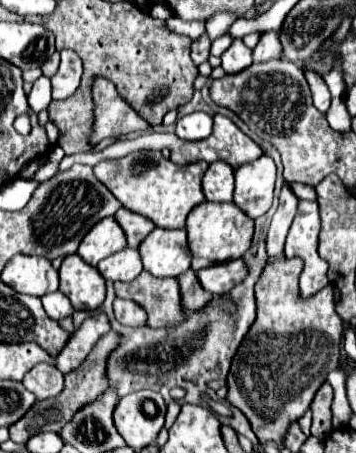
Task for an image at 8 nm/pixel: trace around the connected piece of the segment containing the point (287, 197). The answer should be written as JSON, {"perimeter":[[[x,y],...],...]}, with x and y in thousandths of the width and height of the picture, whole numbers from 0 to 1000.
{"perimeter":[[[801,408],[789,417],[789,435],[784,435],[784,457],[761,483],[756,497],[756,514],[744,528],[744,550],[756,572],[778,572],[795,567],[795,536],[801,536],[801,519],[812,510],[812,492],[823,488],[823,475],[834,470],[834,448],[840,439],[823,430],[823,422]]]}

